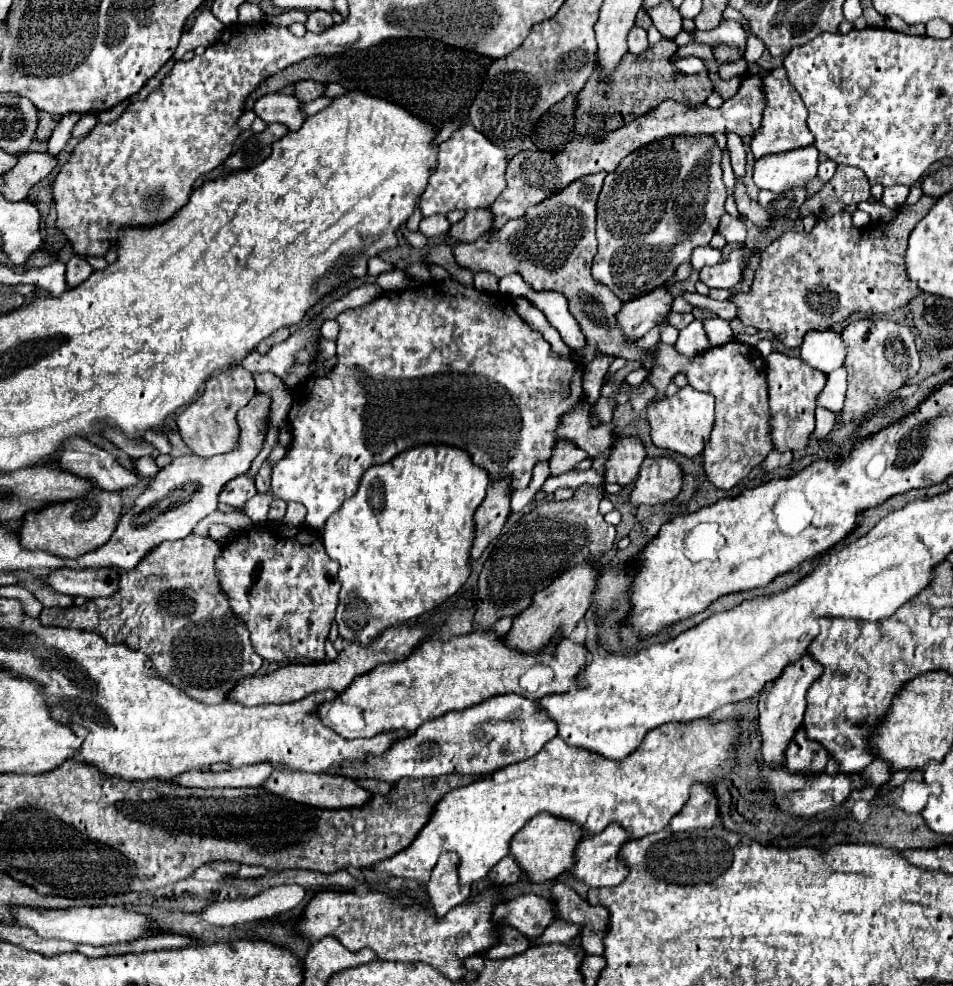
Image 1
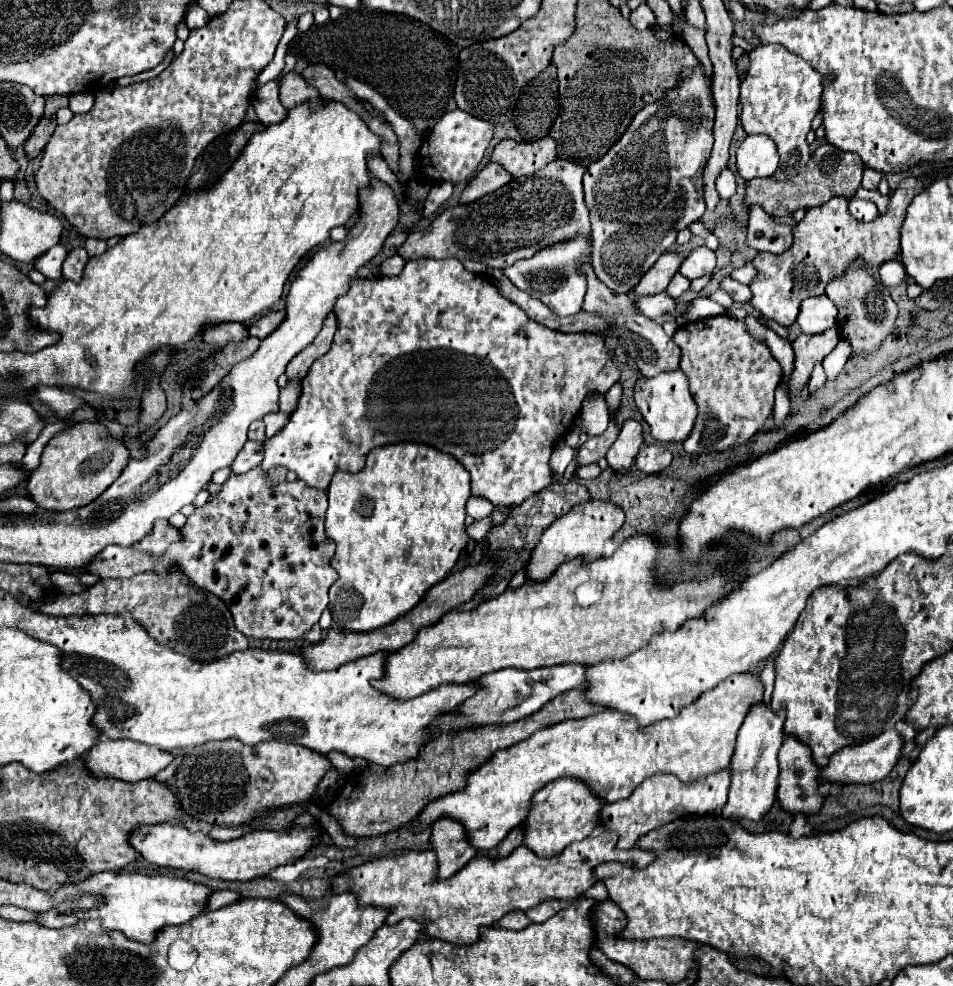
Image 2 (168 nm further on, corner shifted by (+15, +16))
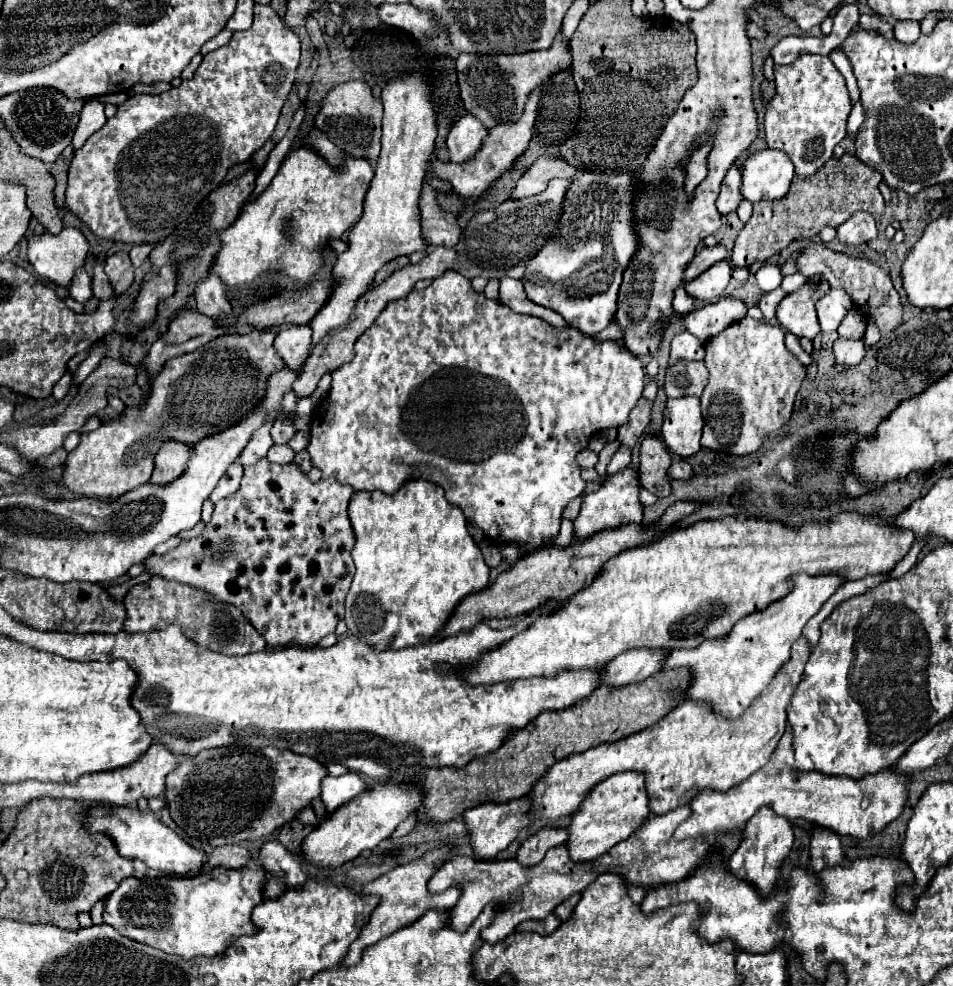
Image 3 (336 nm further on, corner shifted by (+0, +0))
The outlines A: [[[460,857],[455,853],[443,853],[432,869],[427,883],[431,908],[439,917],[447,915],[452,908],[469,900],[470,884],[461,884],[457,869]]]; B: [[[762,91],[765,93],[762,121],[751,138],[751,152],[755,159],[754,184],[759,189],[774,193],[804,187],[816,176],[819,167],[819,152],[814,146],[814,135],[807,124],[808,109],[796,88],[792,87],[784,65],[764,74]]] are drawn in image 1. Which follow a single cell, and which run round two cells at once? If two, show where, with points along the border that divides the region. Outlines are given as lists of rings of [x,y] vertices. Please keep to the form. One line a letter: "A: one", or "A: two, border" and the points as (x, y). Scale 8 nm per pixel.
A: one
B: two, border (813, 145), (776, 153), (766, 153), (755, 159)

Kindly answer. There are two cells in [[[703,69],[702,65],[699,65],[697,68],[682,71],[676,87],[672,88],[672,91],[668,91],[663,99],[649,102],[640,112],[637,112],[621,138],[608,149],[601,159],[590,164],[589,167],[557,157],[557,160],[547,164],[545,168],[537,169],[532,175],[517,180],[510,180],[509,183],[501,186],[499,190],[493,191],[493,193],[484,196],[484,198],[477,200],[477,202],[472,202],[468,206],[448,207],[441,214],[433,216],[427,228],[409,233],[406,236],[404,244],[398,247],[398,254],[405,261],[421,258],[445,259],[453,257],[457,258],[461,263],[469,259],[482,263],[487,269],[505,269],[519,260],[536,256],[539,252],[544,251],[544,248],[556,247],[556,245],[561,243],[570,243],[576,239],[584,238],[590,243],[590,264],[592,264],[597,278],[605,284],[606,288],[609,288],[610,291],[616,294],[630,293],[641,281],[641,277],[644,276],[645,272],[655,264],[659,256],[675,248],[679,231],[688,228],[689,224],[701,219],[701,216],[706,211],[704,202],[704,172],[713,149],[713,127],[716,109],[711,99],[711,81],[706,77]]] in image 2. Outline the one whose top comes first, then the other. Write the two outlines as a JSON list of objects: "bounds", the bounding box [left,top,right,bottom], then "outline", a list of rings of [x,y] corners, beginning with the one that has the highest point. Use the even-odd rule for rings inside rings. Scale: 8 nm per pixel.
[{"bounds":[584,68,716,294],"outline":[[[704,68],[682,71],[680,80],[664,98],[649,102],[635,114],[624,134],[585,172],[584,202],[590,214],[590,264],[597,278],[616,294],[630,293],[664,252],[673,250],[679,231],[701,219],[706,211],[704,172],[713,149],[716,109]]]},{"bounds":[398,157,592,269],"outline":[[[557,157],[545,168],[537,169],[535,173],[501,186],[499,190],[484,196],[468,206],[458,205],[448,207],[441,214],[433,216],[427,228],[409,233],[404,244],[398,247],[398,254],[405,261],[432,258],[457,258],[463,261],[469,259],[482,263],[487,269],[505,269],[519,260],[536,256],[544,248],[556,247],[561,243],[570,243],[584,238],[587,242],[592,239],[590,214],[584,202],[584,179],[587,167]]]}]

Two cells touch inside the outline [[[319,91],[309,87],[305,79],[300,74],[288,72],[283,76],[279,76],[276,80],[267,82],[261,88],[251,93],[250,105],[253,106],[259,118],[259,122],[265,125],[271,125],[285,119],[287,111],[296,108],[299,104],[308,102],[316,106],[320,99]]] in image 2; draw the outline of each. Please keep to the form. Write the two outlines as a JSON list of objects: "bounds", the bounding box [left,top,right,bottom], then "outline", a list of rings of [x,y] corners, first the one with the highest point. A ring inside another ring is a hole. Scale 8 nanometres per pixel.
[{"bounds":[276,72,321,110],"outline":[[[288,72],[276,79],[279,91],[279,102],[285,110],[296,108],[299,104],[308,102],[316,106],[321,98],[319,91],[309,87],[300,74]]]},{"bounds":[250,79,288,125],"outline":[[[275,79],[251,93],[250,105],[255,109],[258,121],[265,125],[285,119],[288,111],[279,102],[278,84]]]}]

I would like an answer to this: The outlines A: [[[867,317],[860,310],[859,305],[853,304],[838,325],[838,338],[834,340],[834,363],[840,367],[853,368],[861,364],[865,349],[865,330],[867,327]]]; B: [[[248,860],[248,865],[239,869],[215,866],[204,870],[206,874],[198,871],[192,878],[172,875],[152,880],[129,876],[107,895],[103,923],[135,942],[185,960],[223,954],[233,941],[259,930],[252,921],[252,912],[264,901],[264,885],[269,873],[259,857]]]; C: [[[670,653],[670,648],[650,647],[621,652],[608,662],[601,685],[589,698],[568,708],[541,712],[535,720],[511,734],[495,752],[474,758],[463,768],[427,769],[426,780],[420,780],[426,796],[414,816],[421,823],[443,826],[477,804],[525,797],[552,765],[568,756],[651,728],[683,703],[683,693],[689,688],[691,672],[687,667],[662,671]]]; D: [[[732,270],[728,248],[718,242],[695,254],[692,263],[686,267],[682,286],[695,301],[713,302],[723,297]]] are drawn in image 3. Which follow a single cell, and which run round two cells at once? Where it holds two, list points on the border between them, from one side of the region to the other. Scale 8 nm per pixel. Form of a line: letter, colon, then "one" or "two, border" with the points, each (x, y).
A: two, border (839, 335), (842, 337), (864, 335)
B: one
C: two, border (661, 671), (652, 673), (640, 681), (632, 683), (619, 686), (601, 685)
D: two, border (728, 259), (716, 261), (698, 275), (683, 283)

